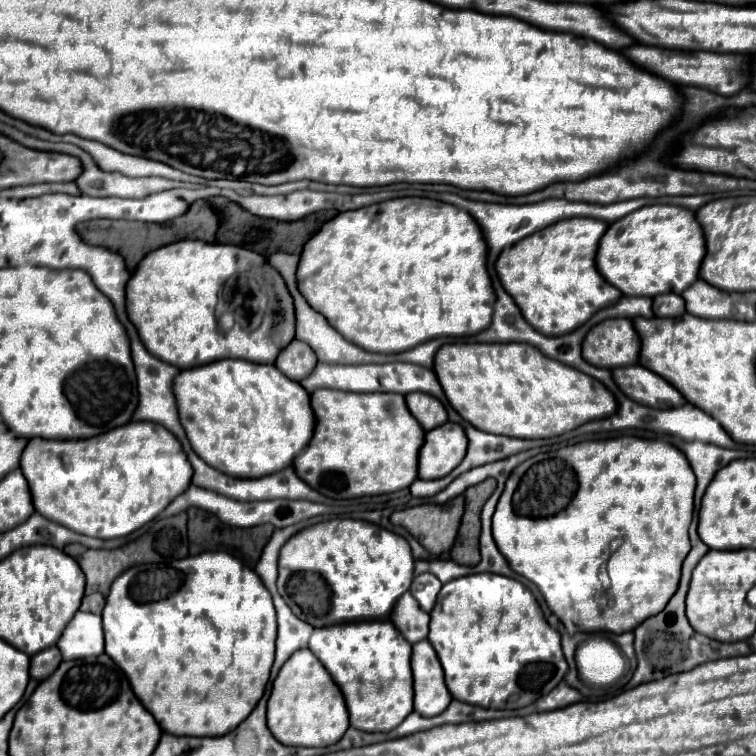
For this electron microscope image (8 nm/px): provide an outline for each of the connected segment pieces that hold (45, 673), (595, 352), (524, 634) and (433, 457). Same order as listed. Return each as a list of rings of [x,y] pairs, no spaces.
[[[52,646],[52,648],[46,648],[44,652],[38,652],[38,654],[32,656],[30,660],[32,660],[30,676],[36,678],[36,680],[44,680],[44,678],[48,678],[48,676],[58,668],[62,656],[60,656],[58,648]]]
[[[610,318],[592,326],[582,342],[582,358],[596,368],[618,368],[638,362],[640,338],[628,318]]]
[[[484,572],[484,574],[470,574],[470,576],[456,578],[456,580],[444,584],[442,590],[440,590],[440,594],[438,594],[436,606],[430,612],[430,634],[428,634],[428,640],[434,646],[440,662],[442,662],[445,682],[448,690],[450,690],[450,694],[456,700],[462,700],[466,704],[476,704],[476,706],[482,706],[482,708],[494,708],[494,710],[516,710],[516,708],[524,708],[524,706],[536,702],[540,696],[548,694],[552,688],[556,688],[556,684],[562,682],[562,678],[566,676],[566,670],[568,670],[568,664],[566,664],[566,658],[564,658],[562,646],[560,646],[560,634],[558,634],[558,630],[554,630],[546,622],[546,618],[544,618],[544,614],[542,614],[536,598],[532,596],[532,592],[522,582],[518,582],[514,578],[500,576],[500,574],[488,574],[488,572]]]
[[[446,422],[440,428],[424,434],[424,444],[418,452],[418,478],[438,480],[446,476],[464,458],[464,430],[460,424]]]

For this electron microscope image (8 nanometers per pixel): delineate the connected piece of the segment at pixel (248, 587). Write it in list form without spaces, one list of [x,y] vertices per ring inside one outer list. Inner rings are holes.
[[[202,552],[198,556],[172,560],[170,566],[168,564],[140,564],[140,566],[128,568],[112,582],[112,588],[110,588],[110,594],[106,598],[106,606],[102,612],[102,626],[104,626],[104,652],[112,656],[112,660],[124,670],[124,674],[130,680],[132,690],[136,692],[144,708],[152,712],[160,728],[176,736],[224,736],[232,728],[236,728],[248,716],[248,712],[252,712],[252,708],[258,704],[260,696],[264,694],[264,688],[270,678],[270,668],[275,658],[276,610],[272,604],[272,596],[264,588],[256,572],[244,566],[236,556],[228,552]]]

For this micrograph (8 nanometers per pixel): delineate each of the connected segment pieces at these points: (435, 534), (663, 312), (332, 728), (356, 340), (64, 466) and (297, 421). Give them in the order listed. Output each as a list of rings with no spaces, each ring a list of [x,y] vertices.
[[[456,496],[446,504],[420,504],[394,512],[390,522],[406,528],[432,556],[440,556],[452,548],[462,514],[464,496]]]
[[[680,294],[654,296],[652,300],[654,300],[654,304],[652,304],[654,316],[682,316],[686,312],[684,300]]]
[[[308,648],[294,652],[280,668],[272,684],[266,718],[272,736],[284,746],[332,746],[350,726],[340,688]]]
[[[394,198],[386,202],[378,202],[372,206],[364,206],[358,210],[348,210],[340,212],[332,220],[324,222],[322,228],[304,244],[298,270],[296,270],[296,280],[298,280],[298,290],[306,298],[306,302],[320,312],[328,324],[332,324],[348,342],[368,350],[368,352],[380,352],[380,354],[396,354],[410,350],[426,340],[438,338],[438,336],[472,336],[476,332],[482,332],[492,320],[492,284],[490,276],[486,272],[486,248],[484,248],[484,238],[480,236],[480,228],[468,212],[446,204],[446,202],[436,202],[428,198]]]
[[[128,422],[120,428],[112,428],[112,432],[104,432],[88,440],[32,438],[22,452],[20,468],[28,480],[32,504],[38,514],[64,524],[78,534],[102,540],[128,536],[154,520],[176,496],[184,492],[184,488],[188,488],[192,478],[192,466],[176,436],[152,422]]]
[[[216,360],[212,364],[204,364],[204,366],[196,366],[196,368],[188,368],[188,370],[180,370],[178,376],[174,378],[172,384],[172,392],[176,398],[176,408],[178,408],[178,418],[180,424],[186,430],[186,436],[194,448],[194,452],[212,468],[220,468],[220,472],[228,472],[230,476],[266,476],[268,472],[276,472],[284,466],[292,466],[292,460],[308,446],[312,434],[314,434],[314,412],[310,406],[310,394],[298,384],[292,382],[290,378],[284,378],[284,374],[272,366],[272,364],[252,364],[252,362],[244,362],[244,360]]]

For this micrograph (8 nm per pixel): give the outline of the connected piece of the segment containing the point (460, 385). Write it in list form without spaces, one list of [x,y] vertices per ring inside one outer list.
[[[444,344],[434,356],[434,372],[450,406],[482,432],[492,432],[512,438],[552,438],[570,432],[588,420],[610,416],[616,412],[612,394],[590,376],[576,372],[556,360],[550,360],[530,344]]]

